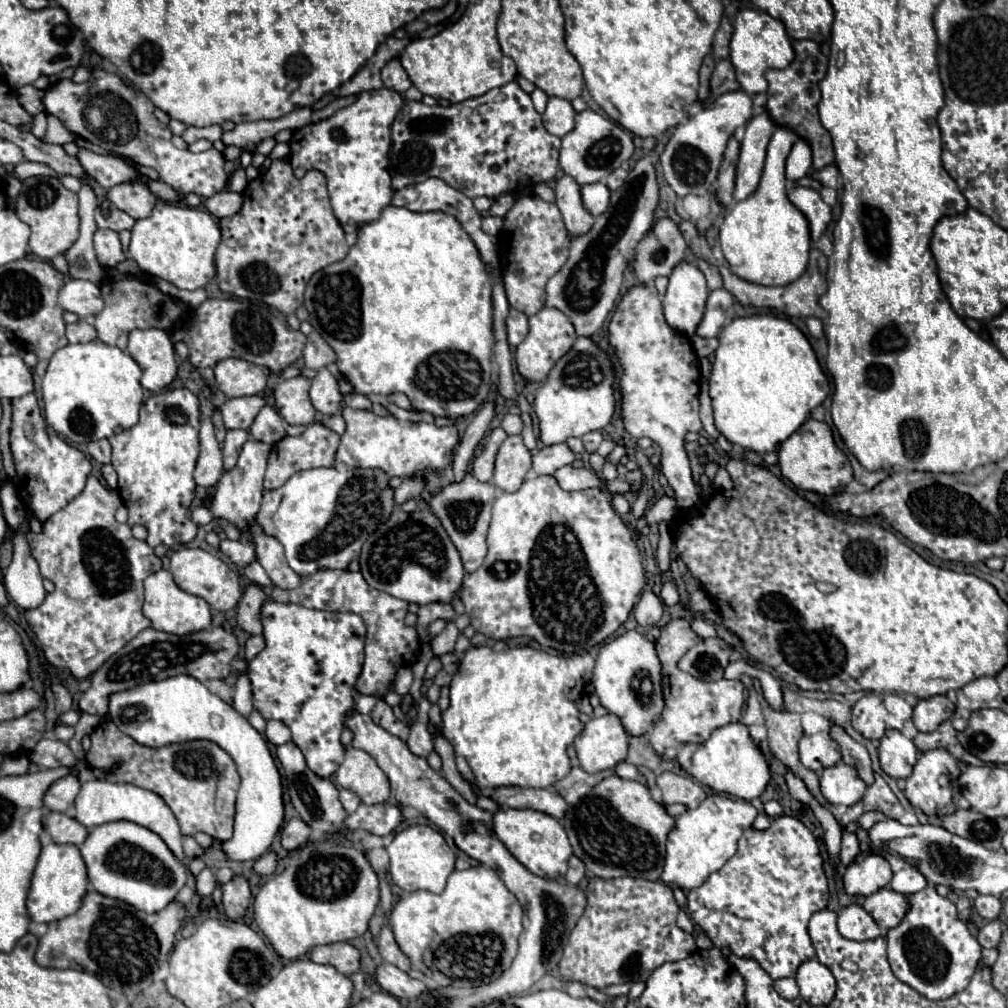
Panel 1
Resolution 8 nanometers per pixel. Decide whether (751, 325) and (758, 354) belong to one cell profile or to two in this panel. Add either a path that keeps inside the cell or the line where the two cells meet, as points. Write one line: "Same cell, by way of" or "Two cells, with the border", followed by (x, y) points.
Same cell, by way of (751, 340)

